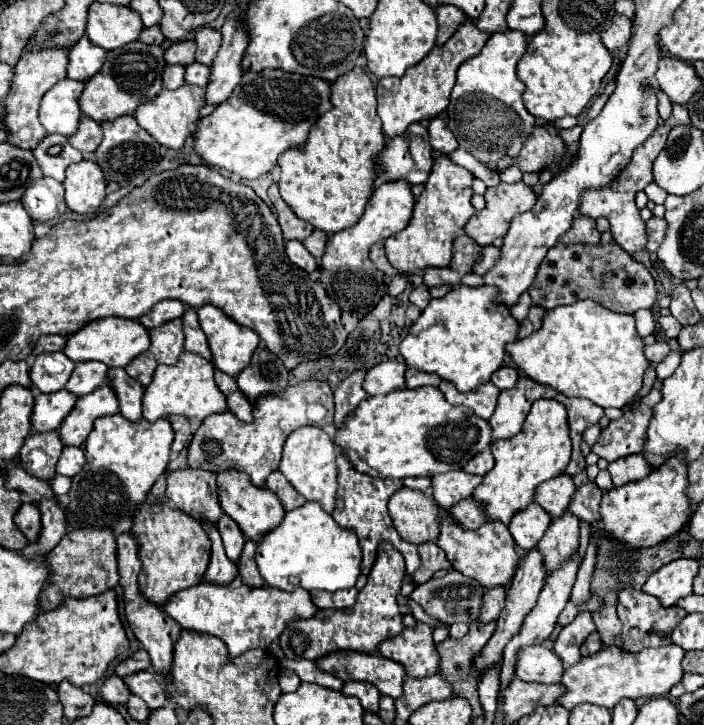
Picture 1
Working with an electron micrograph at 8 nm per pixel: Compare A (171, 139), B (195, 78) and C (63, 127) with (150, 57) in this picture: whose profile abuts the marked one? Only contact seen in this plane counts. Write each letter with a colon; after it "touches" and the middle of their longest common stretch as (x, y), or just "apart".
A: touches (148, 100)
B: apart
C: touches (78, 100)

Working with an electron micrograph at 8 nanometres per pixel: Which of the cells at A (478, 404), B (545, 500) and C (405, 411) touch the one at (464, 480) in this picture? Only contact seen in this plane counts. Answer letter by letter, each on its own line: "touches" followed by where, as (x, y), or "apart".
A: apart
B: apart
C: touches (446, 471)

